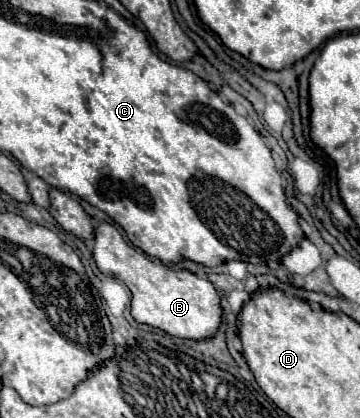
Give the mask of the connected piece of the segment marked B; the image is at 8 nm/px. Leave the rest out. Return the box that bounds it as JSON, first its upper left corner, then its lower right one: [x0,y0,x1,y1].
[93,222,221,338]

